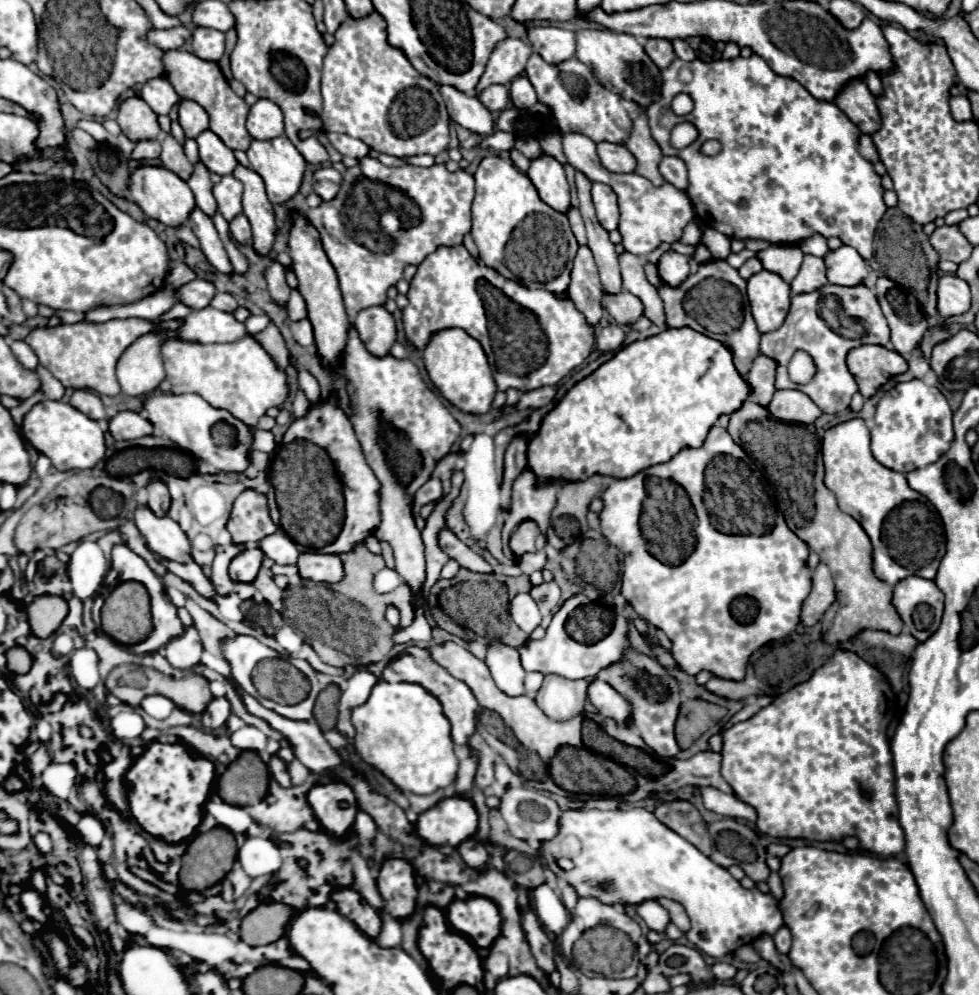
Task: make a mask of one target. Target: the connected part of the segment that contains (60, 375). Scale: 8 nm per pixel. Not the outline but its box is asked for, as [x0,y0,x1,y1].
[25,318,183,396]

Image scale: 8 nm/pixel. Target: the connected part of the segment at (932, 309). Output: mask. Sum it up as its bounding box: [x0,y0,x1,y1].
[875,208,939,316]

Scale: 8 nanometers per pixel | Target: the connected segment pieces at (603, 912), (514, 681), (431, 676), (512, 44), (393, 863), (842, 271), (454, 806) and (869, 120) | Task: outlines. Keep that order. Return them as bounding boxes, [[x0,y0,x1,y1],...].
[[559,898,643,962],[485,642,525,696],[381,646,477,746],[477,40,531,92],[377,858,417,918],[825,244,867,286],[415,794,479,846],[835,78,881,134]]

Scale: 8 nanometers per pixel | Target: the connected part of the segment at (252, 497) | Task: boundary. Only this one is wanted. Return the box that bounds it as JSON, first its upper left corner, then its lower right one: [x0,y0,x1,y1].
[227,488,279,544]

